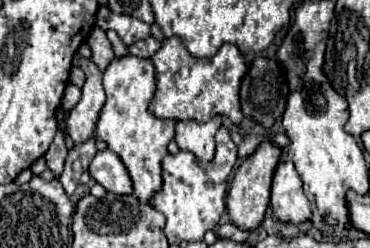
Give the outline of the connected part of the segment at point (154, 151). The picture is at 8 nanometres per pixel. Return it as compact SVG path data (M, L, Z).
M136 56L114 58L104 70L104 90L106 104L96 126L96 136L104 140L108 148L116 152L124 162L134 184L134 196L140 202L148 202L162 186L160 162L166 156L168 142L174 138L178 120L156 118L150 112L150 102L156 90L156 74L152 60L142 60Z

